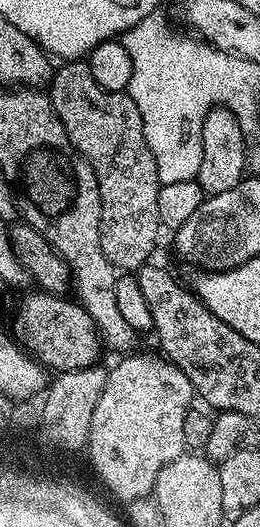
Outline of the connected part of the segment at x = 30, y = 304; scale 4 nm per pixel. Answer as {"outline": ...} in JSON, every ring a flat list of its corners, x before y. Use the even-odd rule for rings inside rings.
{"outline":[[44,292,36,293,27,295,21,302,21,334,25,337,24,345,46,367,54,366,54,371,57,372,96,367,99,362,97,357,103,351,103,339,89,313,76,300]]}

